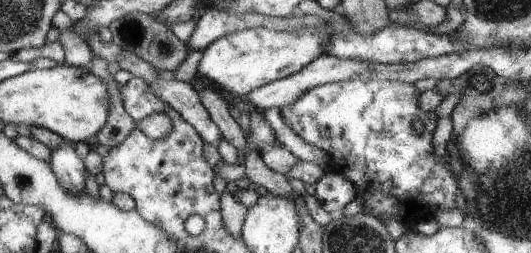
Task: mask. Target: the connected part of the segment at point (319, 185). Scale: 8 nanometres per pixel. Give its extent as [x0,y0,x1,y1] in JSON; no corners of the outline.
[314,170,355,215]

